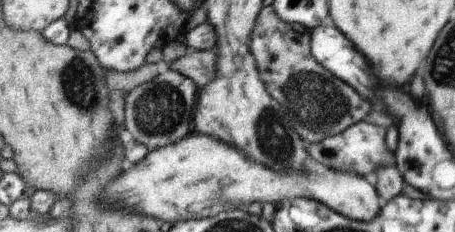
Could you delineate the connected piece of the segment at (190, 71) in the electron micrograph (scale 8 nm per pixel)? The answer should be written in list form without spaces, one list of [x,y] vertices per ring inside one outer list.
[[[187,49],[182,57],[170,64],[169,68],[187,75],[192,82],[197,82],[200,88],[204,88],[206,82],[210,85],[210,80],[216,78],[216,61],[218,60],[219,55],[216,54],[215,49],[209,51]]]

